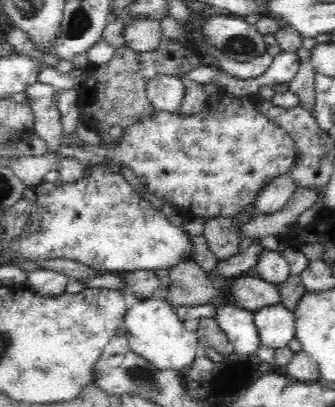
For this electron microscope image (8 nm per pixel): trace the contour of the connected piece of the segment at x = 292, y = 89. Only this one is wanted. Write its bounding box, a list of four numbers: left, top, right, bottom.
[287,39,315,111]

